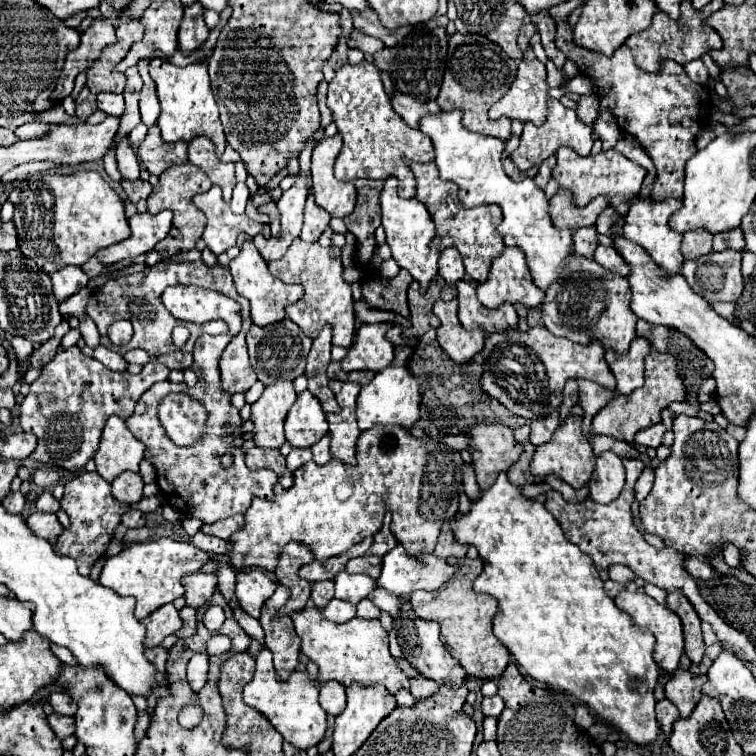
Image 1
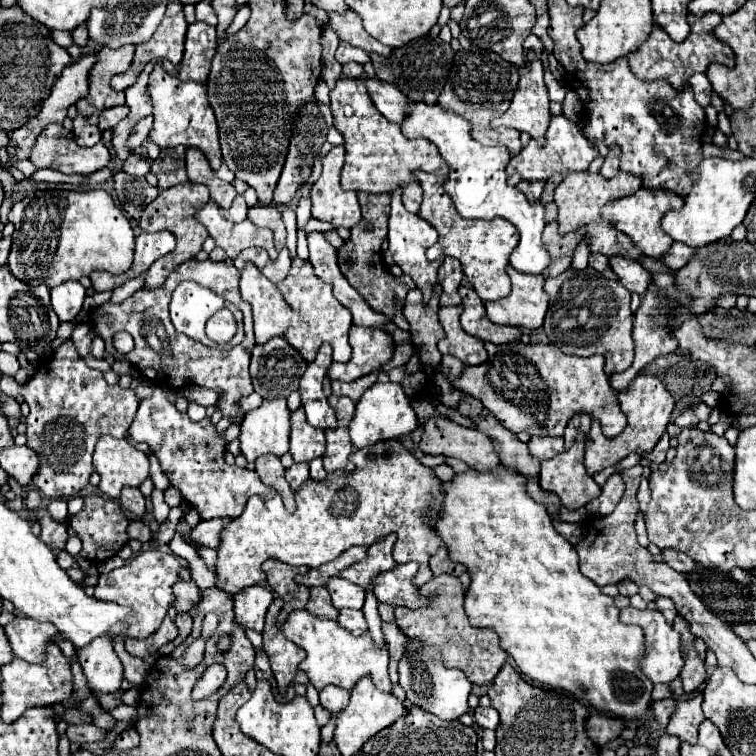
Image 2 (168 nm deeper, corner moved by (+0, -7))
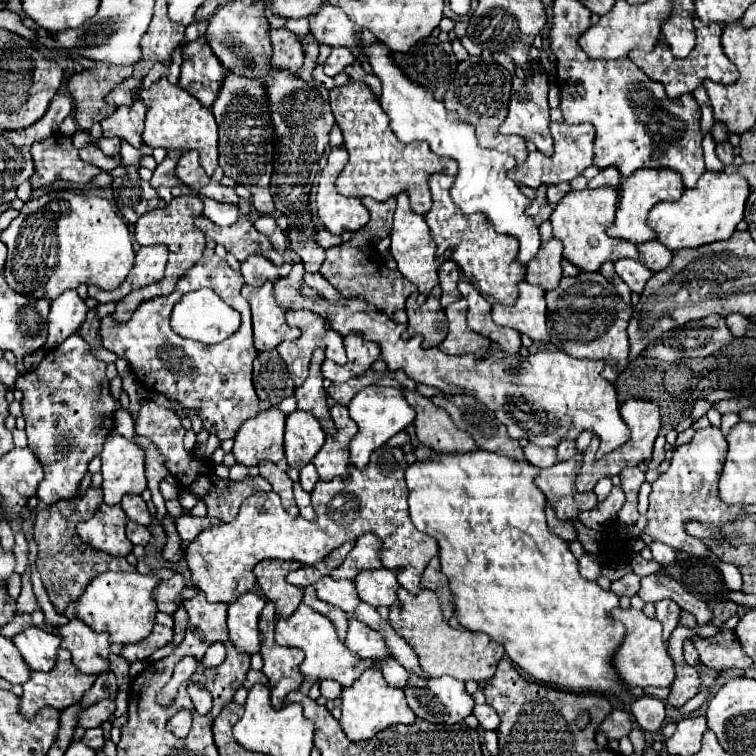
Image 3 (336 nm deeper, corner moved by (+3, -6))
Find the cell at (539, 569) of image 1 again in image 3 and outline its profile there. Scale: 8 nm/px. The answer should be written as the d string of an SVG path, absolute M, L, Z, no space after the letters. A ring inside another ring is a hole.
M474 450L474 452L466 452L466 454L436 454L428 460L416 460L414 464L410 464L406 468L406 484L408 484L408 490L410 490L408 506L410 506L412 524L420 532L432 536L438 542L438 546L440 546L440 568L448 578L456 618L464 628L468 628L472 632L484 632L490 638L502 642L510 660L516 662L524 672L528 672L530 676L534 676L542 684L562 688L562 690L570 690L570 692L622 694L628 688L622 684L622 680L618 678L618 674L612 668L612 654L620 646L624 632L626 632L624 626L620 622L614 622L614 618L610 616L610 610L618 606L618 596L610 590L602 590L596 582L582 578L580 572L578 572L578 560L570 552L568 542L564 542L562 538L558 538L556 534L552 534L548 530L546 514L544 514L546 498L538 490L538 486L534 484L536 474L538 474L538 468L528 464L526 460L514 460L514 458L506 458L506 456L500 456L500 454L494 454L494 452L486 452L486 450Z

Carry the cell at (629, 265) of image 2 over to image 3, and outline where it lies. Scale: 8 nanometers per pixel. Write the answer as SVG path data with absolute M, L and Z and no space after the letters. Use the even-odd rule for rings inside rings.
M618 260L614 262L614 268L616 268L616 274L630 286L630 290L638 294L644 290L648 278L652 276L652 272L638 260Z

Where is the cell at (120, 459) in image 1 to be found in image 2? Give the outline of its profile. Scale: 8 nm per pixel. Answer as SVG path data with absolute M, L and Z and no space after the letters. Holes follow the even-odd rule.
M103 435L95 445L95 471L101 475L99 491L111 499L121 495L125 485L139 487L149 475L149 459L127 439Z

